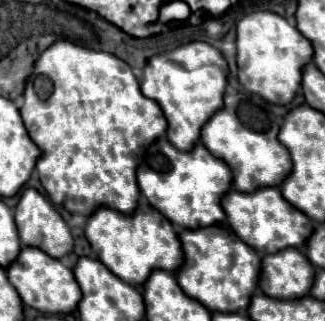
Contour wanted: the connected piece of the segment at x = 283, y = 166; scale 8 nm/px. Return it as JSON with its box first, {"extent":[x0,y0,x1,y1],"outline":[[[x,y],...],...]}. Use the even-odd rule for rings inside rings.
{"extent":[200,93,292,191],"outline":[[[242,93],[236,95],[228,95],[224,97],[224,107],[220,111],[216,111],[202,127],[202,135],[200,141],[204,143],[204,147],[218,159],[222,159],[234,177],[234,189],[236,191],[256,191],[260,187],[278,187],[280,181],[284,181],[284,177],[288,175],[288,169],[292,169],[292,161],[288,161],[288,151],[284,149],[284,145],[280,145],[276,133],[280,123],[270,125],[268,131],[254,131],[242,125],[242,121],[238,119],[238,105],[242,101]]]}

